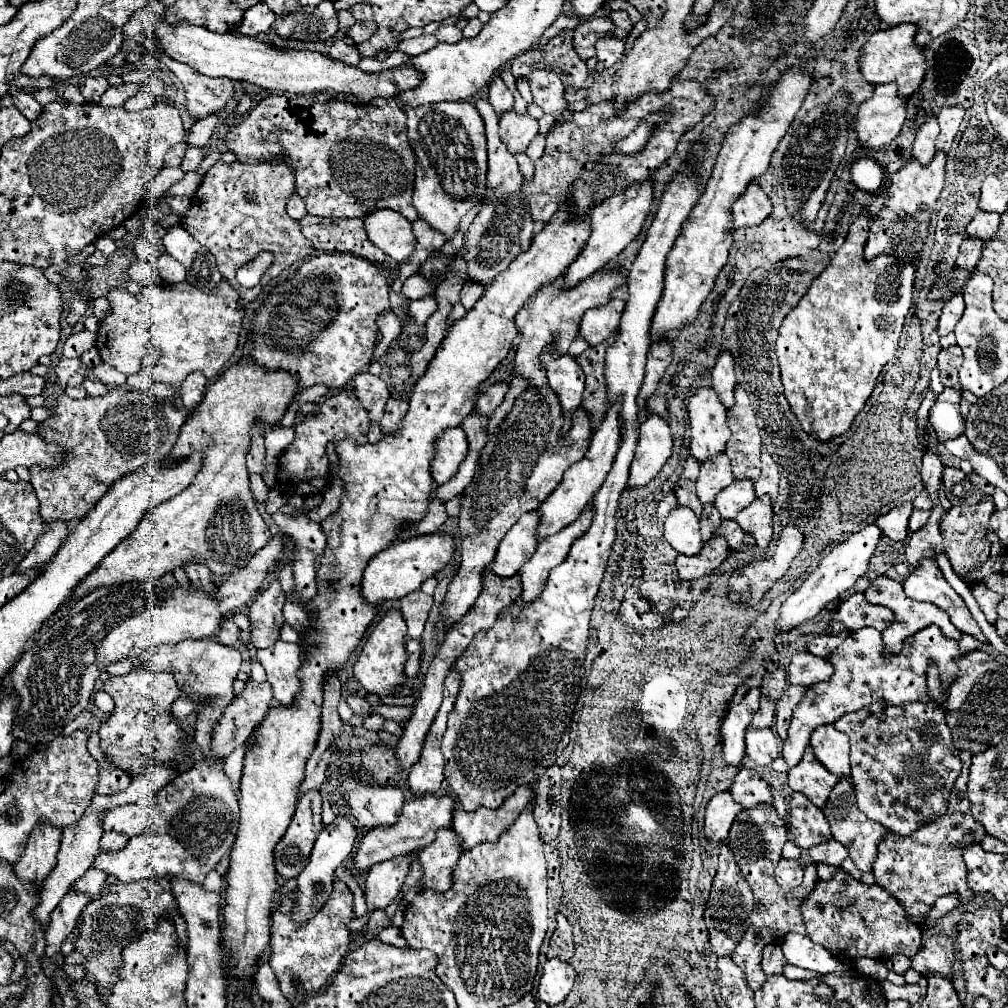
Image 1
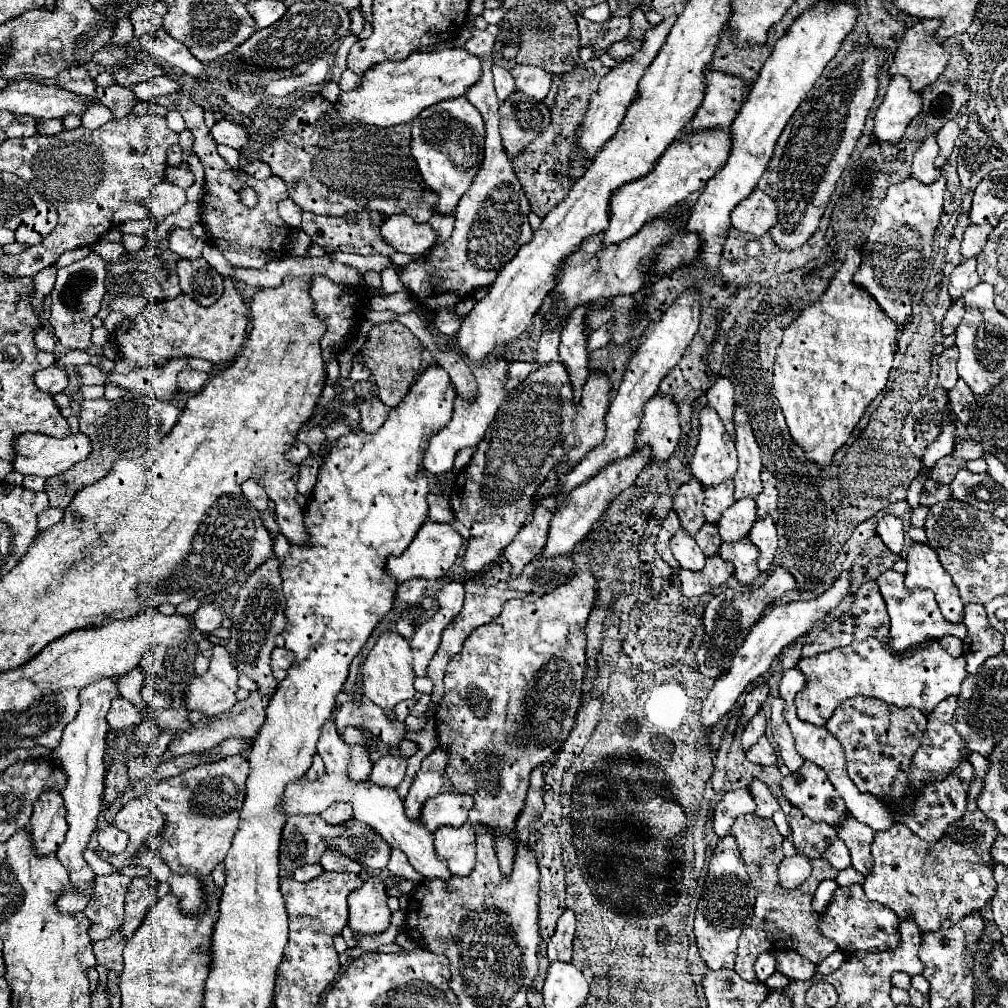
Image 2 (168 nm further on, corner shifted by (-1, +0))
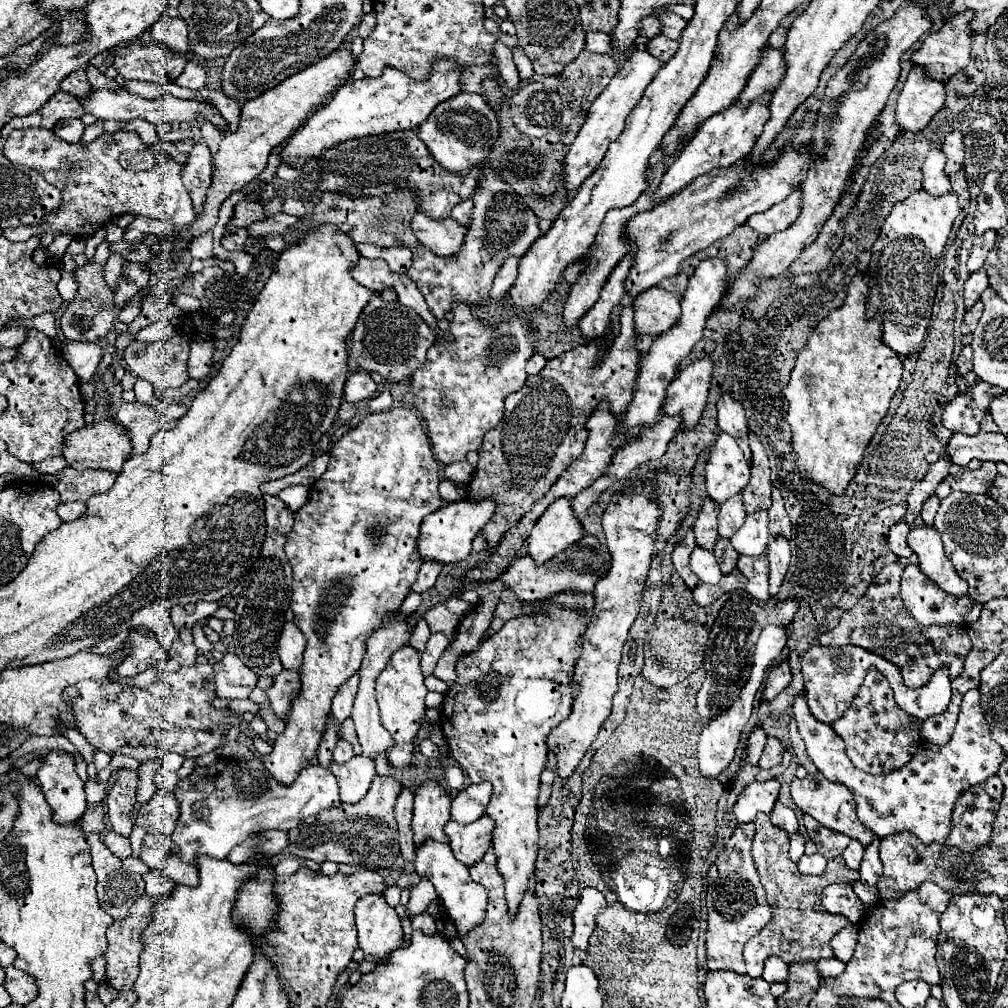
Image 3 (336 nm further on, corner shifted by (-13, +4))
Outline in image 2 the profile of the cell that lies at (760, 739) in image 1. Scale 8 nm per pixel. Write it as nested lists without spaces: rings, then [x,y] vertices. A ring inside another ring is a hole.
[[[761,736],[759,742],[747,750],[747,760],[751,760],[753,764],[759,764],[759,766],[773,766],[777,762],[775,748],[767,740],[767,736]]]

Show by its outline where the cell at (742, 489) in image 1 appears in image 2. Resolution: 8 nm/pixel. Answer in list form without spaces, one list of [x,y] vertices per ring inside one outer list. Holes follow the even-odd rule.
[[[741,498],[735,504],[731,504],[723,516],[717,522],[719,534],[723,542],[735,542],[751,530],[751,524],[755,522],[755,500],[753,498]]]

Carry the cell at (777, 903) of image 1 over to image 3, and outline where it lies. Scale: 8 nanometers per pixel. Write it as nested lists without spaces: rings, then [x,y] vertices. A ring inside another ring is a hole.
[[[767,814],[757,816],[755,820],[757,832],[755,832],[755,842],[753,842],[753,862],[757,866],[757,874],[761,878],[761,884],[767,894],[767,902],[773,910],[773,920],[767,924],[765,932],[759,932],[745,944],[745,964],[747,964],[747,974],[751,978],[761,976],[763,960],[767,956],[779,956],[785,964],[797,964],[797,962],[809,962],[809,960],[821,960],[821,958],[831,958],[831,946],[829,940],[833,934],[837,934],[841,928],[849,924],[847,918],[829,914],[823,904],[821,904],[821,892],[829,884],[835,882],[845,882],[853,884],[859,880],[859,874],[847,864],[843,864],[843,858],[833,858],[827,864],[827,870],[819,876],[807,876],[801,874],[797,864],[789,860],[789,836],[787,832],[779,832],[769,820]]]

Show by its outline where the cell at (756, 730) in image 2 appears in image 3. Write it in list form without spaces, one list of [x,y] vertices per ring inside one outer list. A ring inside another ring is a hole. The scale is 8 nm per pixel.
[[[757,726],[757,728],[751,732],[751,736],[749,736],[749,740],[747,740],[747,748],[745,748],[745,752],[747,752],[745,760],[747,760],[749,764],[755,766],[755,764],[759,762],[759,756],[761,756],[761,752],[763,752],[765,740],[767,740],[765,732],[761,730],[761,726]]]

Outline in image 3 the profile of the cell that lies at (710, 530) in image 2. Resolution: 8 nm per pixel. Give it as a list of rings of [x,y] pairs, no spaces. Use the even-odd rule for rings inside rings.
[[[719,538],[717,544],[715,544],[715,550],[713,550],[719,566],[721,566],[721,572],[723,574],[731,574],[735,568],[737,568],[737,560],[739,560],[739,554],[735,552],[735,548],[731,546],[729,540],[723,540]]]

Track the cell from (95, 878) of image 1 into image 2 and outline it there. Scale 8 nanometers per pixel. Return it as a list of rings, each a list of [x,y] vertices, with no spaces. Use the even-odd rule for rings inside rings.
[[[85,850],[85,852],[83,852],[83,856],[85,856],[87,864],[91,866],[91,870],[95,872],[95,876],[99,876],[99,874],[113,874],[113,872],[115,872],[115,868],[113,868],[107,860],[99,858],[93,850]]]

